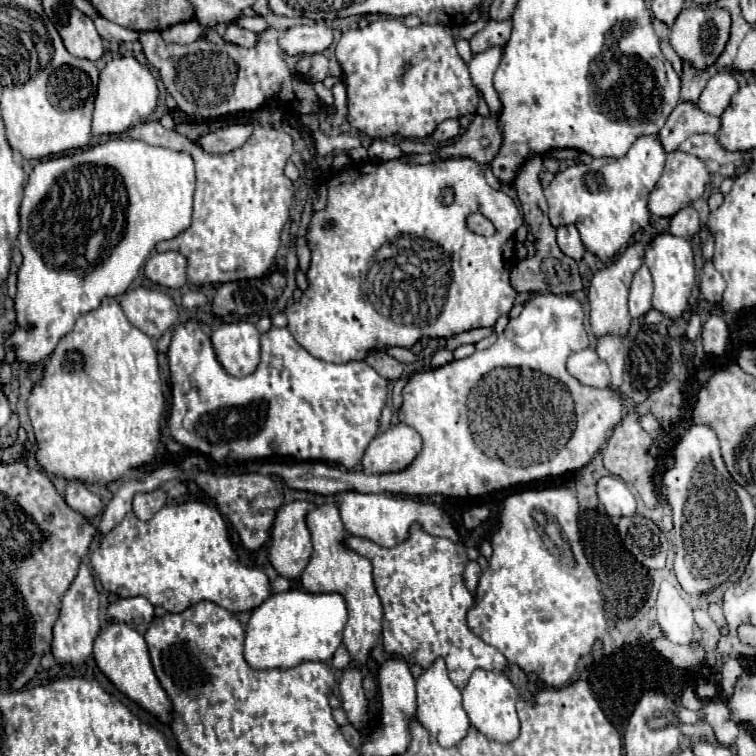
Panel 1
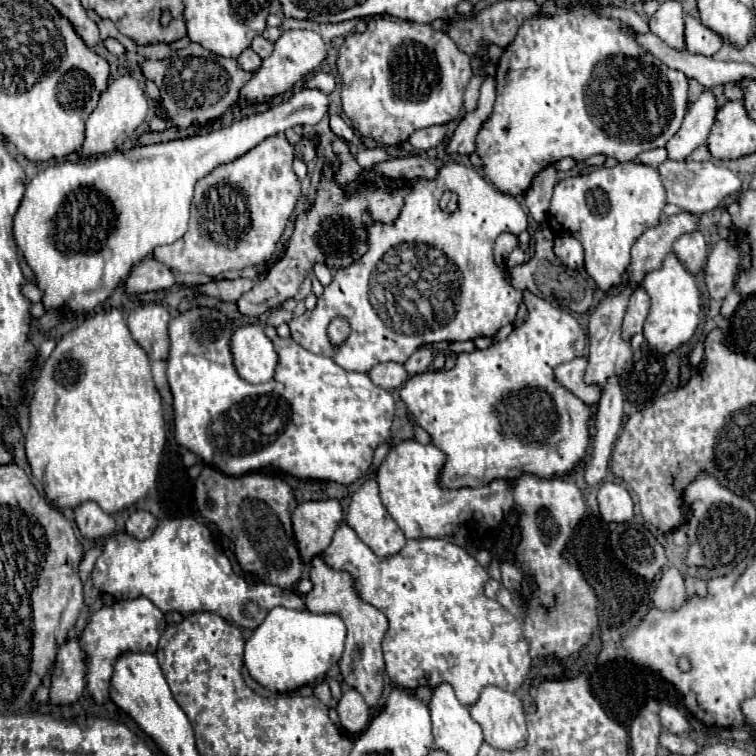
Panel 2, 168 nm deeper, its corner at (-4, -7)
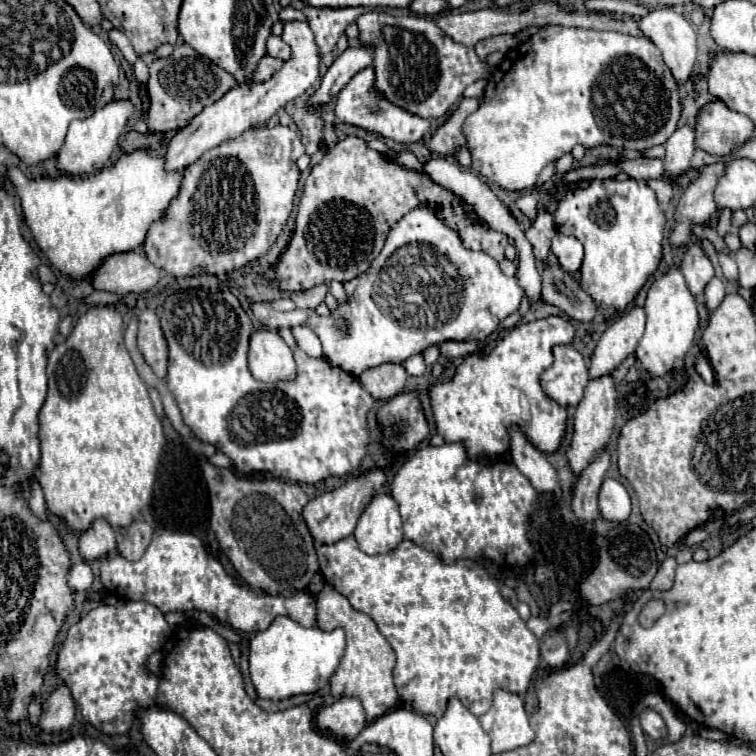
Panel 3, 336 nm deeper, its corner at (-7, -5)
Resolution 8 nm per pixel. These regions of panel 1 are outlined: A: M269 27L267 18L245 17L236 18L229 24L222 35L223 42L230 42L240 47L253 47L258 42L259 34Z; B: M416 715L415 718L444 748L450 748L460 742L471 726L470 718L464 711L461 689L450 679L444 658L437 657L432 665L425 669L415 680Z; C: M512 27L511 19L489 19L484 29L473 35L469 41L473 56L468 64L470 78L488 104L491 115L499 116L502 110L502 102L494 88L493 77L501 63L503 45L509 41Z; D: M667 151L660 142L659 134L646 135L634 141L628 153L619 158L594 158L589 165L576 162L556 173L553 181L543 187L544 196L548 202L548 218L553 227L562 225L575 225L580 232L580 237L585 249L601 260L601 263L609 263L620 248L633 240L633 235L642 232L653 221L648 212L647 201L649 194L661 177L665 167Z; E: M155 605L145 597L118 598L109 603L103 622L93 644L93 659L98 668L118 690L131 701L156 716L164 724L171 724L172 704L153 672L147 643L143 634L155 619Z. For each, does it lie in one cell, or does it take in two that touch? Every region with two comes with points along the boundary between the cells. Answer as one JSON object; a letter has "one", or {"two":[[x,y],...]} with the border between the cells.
{"A":{"two":[[231,24],[239,25],[258,34]]},"B":"one","C":{"two":[[502,47],[492,45],[473,56]]},"D":"one","E":{"two":[[104,619],[110,617],[123,621],[136,628],[142,634]]}}

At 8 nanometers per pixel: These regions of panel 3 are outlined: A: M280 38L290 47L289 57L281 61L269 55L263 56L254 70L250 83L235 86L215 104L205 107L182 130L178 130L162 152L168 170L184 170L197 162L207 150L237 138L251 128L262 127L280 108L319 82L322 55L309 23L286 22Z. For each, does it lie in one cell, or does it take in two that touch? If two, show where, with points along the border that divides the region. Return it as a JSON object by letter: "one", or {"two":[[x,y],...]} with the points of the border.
{"A":{"two":[[282,61],[282,64],[266,80],[251,82]]}}

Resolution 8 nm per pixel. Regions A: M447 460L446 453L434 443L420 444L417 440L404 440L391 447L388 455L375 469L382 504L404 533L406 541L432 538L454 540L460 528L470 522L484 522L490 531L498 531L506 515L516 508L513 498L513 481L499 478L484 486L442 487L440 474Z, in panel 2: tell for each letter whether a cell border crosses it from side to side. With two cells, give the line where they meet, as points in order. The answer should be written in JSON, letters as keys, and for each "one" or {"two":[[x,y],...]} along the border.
{"A":"one"}

